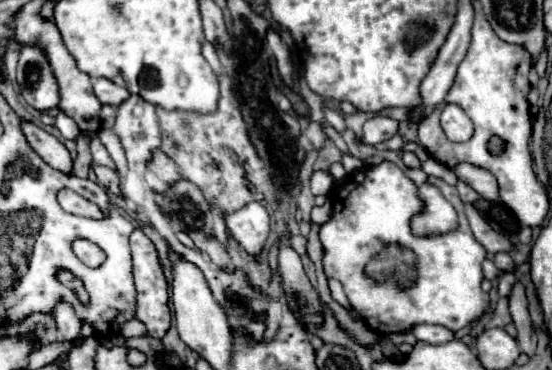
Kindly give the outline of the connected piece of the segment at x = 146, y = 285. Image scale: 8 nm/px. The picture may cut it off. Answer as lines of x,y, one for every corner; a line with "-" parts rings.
137,228
131,234
131,254
133,254
133,280
137,290
137,306
135,306
135,318
139,318
151,338
163,338
169,324
171,324
171,312
169,312
169,286
163,276
157,250
153,242

